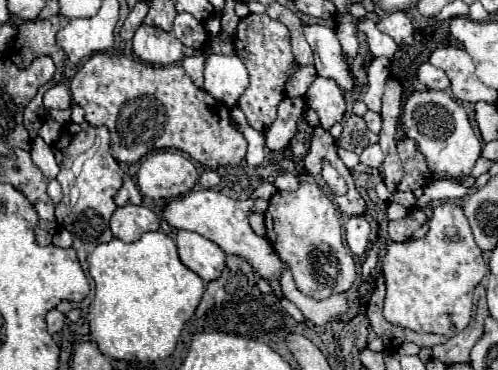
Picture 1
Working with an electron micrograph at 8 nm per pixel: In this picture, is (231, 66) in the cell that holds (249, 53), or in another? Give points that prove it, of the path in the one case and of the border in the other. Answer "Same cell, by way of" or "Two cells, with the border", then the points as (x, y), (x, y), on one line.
Two cells, with the border (236, 54), (244, 62), (244, 65), (246, 66), (246, 69), (249, 73), (248, 88), (240, 97), (237, 106)

